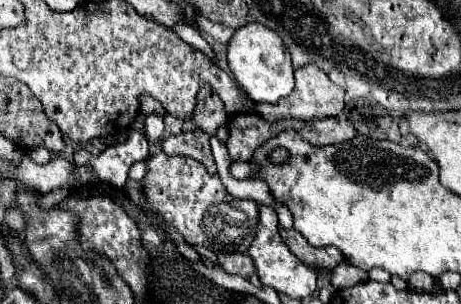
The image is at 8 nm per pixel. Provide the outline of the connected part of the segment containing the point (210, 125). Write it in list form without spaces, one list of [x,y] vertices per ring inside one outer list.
[[[202,87],[198,93],[198,105],[194,109],[192,121],[208,135],[214,135],[216,129],[228,119],[228,113],[224,109],[222,99],[208,87]]]

